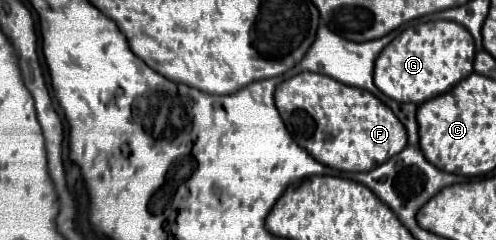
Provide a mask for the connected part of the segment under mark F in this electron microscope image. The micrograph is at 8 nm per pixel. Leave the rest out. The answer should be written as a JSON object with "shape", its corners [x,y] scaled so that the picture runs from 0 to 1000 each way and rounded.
{"shape":[[[601,304],[556,363],[556,446],[593,588],[681,713],[746,713],[819,613],[819,538],[762,404],[645,304]]]}

